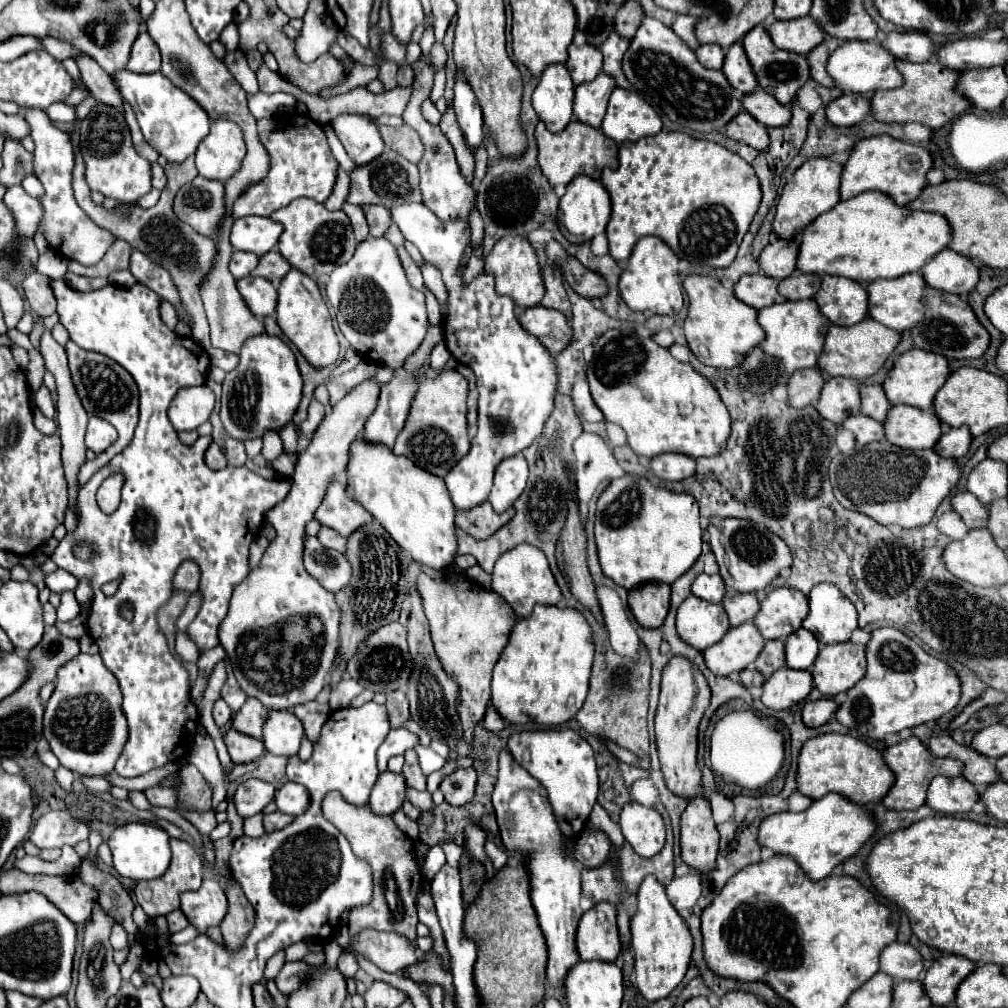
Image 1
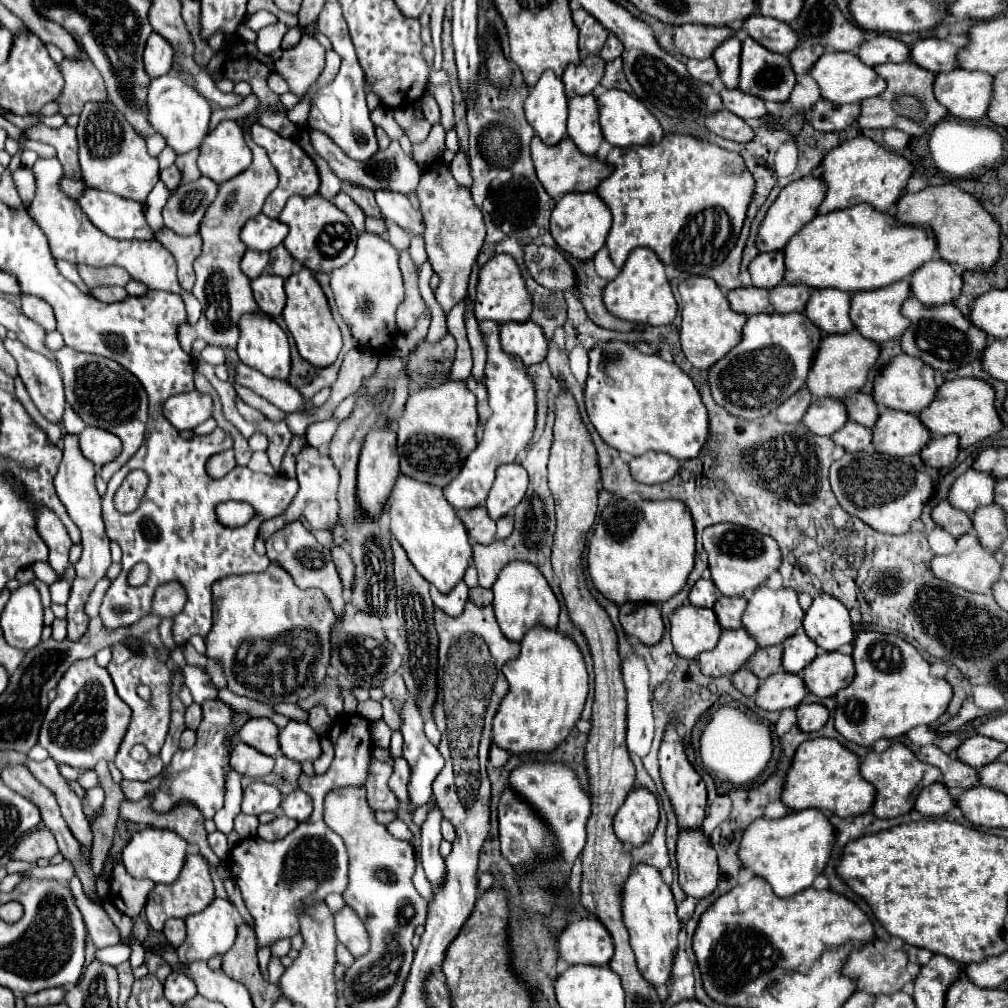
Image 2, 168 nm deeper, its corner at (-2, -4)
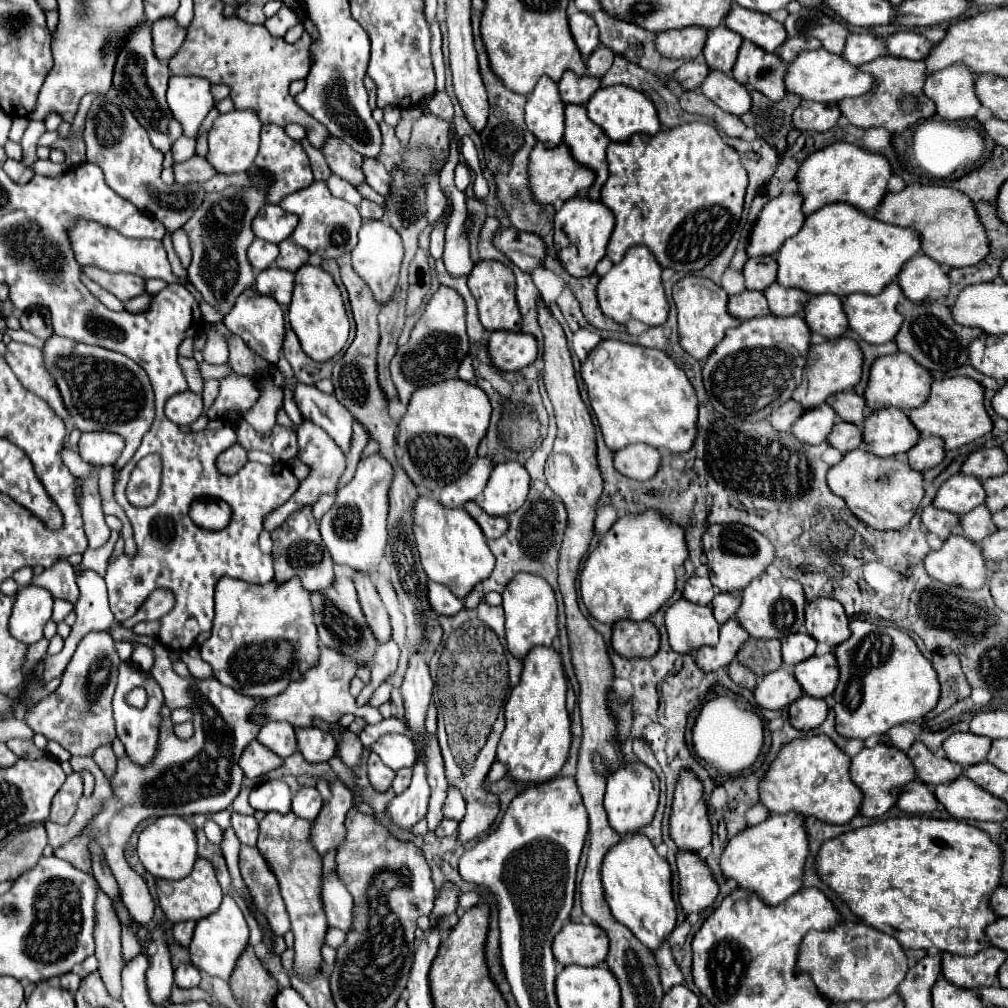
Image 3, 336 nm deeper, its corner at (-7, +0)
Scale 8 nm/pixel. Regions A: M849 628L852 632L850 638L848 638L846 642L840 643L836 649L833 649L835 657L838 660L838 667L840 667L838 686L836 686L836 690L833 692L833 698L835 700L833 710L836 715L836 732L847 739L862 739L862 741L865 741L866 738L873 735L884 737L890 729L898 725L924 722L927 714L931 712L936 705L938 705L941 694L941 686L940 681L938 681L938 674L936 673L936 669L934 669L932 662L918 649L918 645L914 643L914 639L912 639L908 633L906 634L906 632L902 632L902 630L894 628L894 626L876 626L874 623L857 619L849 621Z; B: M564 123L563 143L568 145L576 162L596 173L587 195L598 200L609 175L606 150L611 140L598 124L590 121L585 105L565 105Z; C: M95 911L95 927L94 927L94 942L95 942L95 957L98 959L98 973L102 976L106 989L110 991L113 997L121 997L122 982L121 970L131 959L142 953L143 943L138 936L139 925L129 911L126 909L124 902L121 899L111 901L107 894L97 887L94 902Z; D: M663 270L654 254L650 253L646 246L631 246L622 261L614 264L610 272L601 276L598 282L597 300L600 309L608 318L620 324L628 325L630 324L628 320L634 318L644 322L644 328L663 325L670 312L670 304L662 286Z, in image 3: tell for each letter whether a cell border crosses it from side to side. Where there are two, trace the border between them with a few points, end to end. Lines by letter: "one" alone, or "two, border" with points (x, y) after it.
A: one
B: one
C: two, border (114, 902), (112, 906), (120, 924), (120, 955), (124, 965)
D: one

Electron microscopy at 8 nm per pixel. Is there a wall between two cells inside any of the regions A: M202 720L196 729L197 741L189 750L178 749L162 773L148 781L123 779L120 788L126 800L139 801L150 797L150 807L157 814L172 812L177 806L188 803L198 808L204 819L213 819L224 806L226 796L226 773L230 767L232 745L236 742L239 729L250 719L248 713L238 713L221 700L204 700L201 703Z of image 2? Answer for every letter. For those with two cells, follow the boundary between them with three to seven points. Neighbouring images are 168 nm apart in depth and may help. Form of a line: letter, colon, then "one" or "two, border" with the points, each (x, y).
A: one

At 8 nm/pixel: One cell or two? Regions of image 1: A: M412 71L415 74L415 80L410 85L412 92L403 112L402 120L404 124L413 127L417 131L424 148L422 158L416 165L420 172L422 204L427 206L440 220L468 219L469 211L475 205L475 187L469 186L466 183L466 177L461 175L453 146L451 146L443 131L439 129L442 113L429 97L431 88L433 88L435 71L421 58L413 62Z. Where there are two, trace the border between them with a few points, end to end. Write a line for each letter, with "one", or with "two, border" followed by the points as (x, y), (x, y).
A: two, border (429, 98), (420, 106), (420, 112), (429, 122), (438, 125)

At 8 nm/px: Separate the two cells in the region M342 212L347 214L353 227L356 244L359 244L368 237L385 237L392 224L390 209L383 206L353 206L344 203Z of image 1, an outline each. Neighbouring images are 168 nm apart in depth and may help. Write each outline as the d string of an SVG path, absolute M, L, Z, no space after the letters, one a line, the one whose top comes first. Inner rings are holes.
M344 203L342 212L347 214L347 217L351 222L356 244L359 244L370 237L368 222L362 207Z
M378 205L363 206L362 209L368 222L370 237L385 237L392 224L390 209Z

